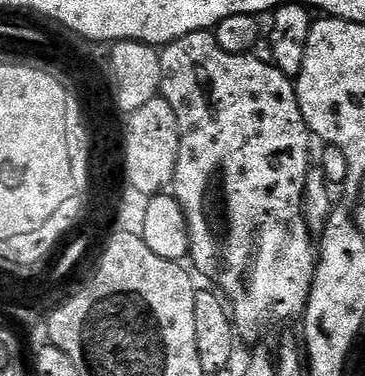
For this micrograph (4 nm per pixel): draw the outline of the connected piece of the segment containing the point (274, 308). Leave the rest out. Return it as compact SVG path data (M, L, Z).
M212 30L196 31L164 44L161 51L161 90L160 98L171 105L175 121L179 121L179 161L175 161L175 173L171 184L171 194L185 214L185 224L189 230L188 258L193 259L197 271L205 279L210 279L212 286L231 304L233 329L238 340L245 343L257 343L268 331L276 329L280 323L289 323L292 319L300 320L305 314L308 297L315 277L317 258L315 243L309 240L307 220L302 214L305 195L305 182L308 179L311 161L309 161L309 139L311 132L305 124L303 113L299 109L297 89L294 80L284 75L273 64L263 64L249 55L228 55L219 49L216 34Z

